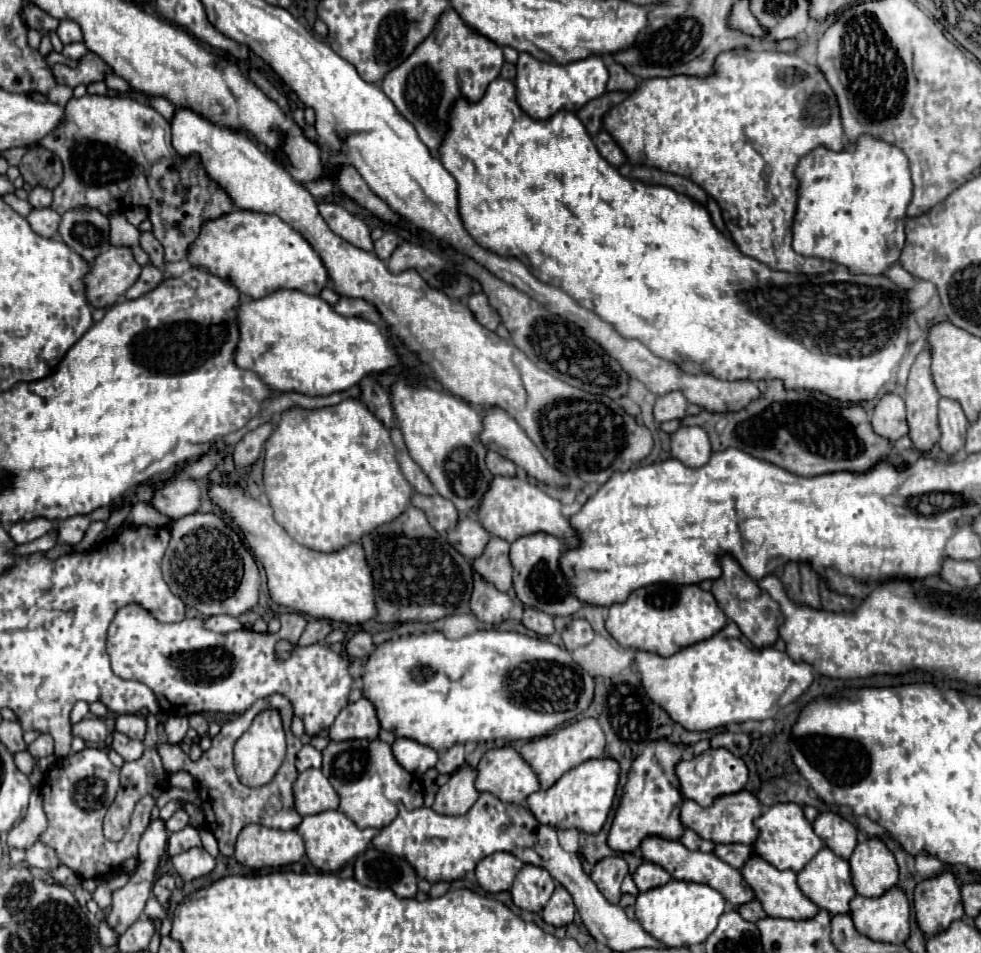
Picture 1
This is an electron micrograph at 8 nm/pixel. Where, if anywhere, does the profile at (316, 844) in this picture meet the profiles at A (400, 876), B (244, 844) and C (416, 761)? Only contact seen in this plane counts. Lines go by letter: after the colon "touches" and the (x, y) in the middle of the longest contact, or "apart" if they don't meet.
A: touches (360, 853)
B: touches (303, 842)
C: apart

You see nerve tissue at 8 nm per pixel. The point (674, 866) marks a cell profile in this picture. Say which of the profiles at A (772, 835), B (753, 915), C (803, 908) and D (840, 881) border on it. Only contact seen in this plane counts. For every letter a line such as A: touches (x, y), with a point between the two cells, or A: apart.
A: apart
B: touches (744, 902)
C: touches (746, 882)
D: apart

